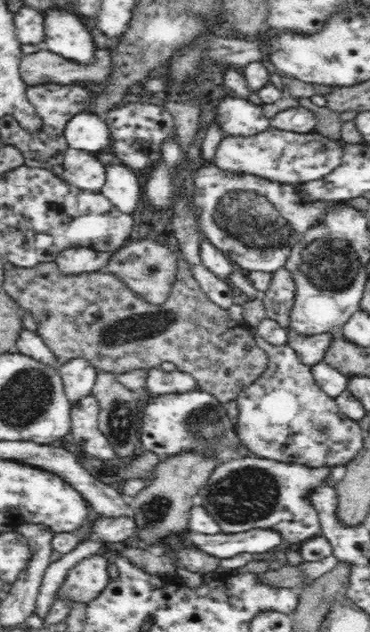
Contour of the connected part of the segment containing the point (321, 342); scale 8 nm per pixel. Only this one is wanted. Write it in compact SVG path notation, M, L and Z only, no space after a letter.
M291 327L286 329L286 344L300 356L300 361L307 365L315 365L324 358L329 342L335 334L319 334L305 337Z

